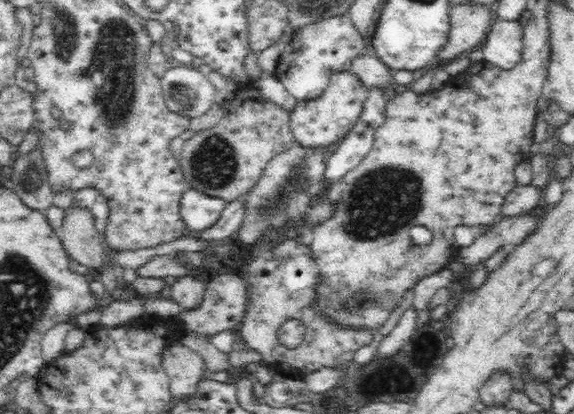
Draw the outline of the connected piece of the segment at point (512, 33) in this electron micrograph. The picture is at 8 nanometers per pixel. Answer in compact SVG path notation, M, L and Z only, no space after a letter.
M499 19L489 28L481 46L483 57L506 73L522 58L524 33L517 19Z

